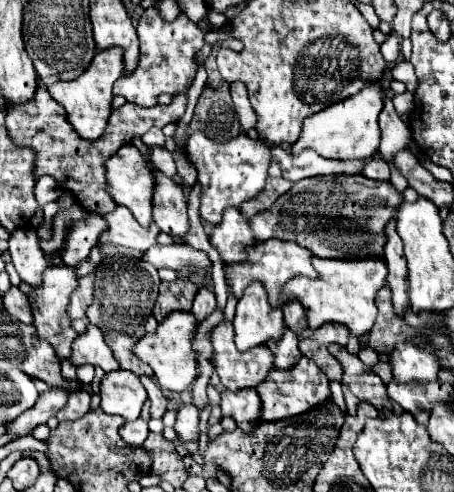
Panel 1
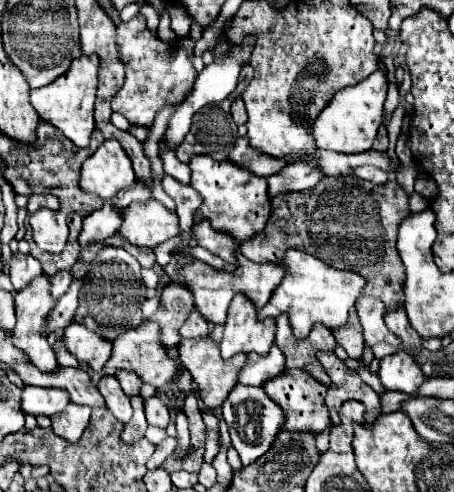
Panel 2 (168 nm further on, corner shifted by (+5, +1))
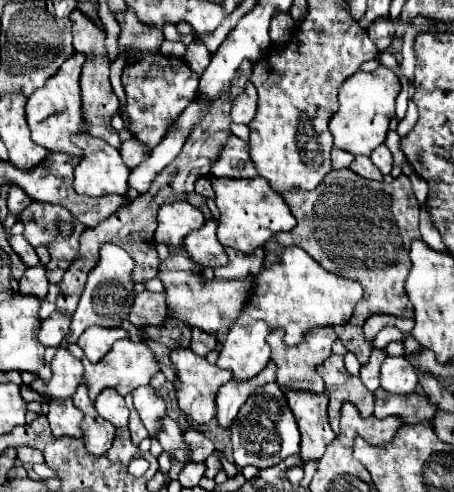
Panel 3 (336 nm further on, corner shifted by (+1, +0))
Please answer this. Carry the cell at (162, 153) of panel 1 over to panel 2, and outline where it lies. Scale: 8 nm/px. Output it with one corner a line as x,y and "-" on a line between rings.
169,174
163,176
163,190
177,204
177,216
179,216
181,232
183,234
189,234
191,232
191,226
193,226
193,210
197,210
197,206
201,204
201,196
191,186
177,182

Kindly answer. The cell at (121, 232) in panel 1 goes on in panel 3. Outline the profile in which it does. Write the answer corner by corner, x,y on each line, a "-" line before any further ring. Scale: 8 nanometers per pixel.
177,201
165,203
159,209
157,223
159,225
155,231
155,241
163,241
169,247
179,247
191,231
199,229
205,223
205,217
187,201

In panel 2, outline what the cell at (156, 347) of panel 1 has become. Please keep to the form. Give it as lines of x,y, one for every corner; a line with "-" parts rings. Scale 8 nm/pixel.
143,322
139,328
119,334
113,340
113,356
103,366
101,374
115,374
115,370
125,368
125,370
133,370
133,372
141,374
143,382
147,382
155,388
163,388
165,384
169,384
175,378
175,374
179,372
179,364
175,358
171,358
167,354
167,348
161,344
159,338
161,338
161,326
157,322

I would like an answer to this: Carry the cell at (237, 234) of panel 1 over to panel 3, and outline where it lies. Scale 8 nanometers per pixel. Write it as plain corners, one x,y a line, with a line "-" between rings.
205,221
205,225
193,231
193,235
189,235
183,243
187,255
193,259
199,271
205,267
215,269
227,263
227,253
225,253
225,247
217,241
215,227
217,225
213,221

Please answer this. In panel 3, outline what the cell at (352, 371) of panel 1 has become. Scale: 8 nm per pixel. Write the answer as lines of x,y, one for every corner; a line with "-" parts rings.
331,355
325,363
317,367
317,373
325,381
325,393
329,397
327,415
331,429
335,433
339,433
339,409
343,401
353,403
361,413
361,417
373,415
373,393
367,391
367,387
361,383
359,377
347,373
341,355

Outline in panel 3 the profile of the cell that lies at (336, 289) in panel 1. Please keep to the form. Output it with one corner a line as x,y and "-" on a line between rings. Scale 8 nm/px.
287,247
281,259
269,267
263,267
261,273
253,279
253,289
249,303
237,317
239,325
249,325
253,321
265,321
269,329
285,331
285,345
297,345
303,339
303,333
313,327
335,327
349,321
357,301
363,297
363,289
357,281
347,281
325,271
311,255
301,247

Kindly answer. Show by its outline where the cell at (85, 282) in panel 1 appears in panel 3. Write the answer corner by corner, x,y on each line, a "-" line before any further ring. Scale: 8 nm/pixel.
53,313
51,317
47,317
45,321
41,321
39,331
37,331
37,339
43,347
59,347
63,337
69,333
69,317
61,317
61,313

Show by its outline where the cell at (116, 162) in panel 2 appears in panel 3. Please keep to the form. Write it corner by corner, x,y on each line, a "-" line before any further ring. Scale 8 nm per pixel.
75,135
73,143
83,149
81,163
75,167
75,181
73,189
77,193
89,195
89,197
101,197
109,193
125,195
127,193
127,177
129,177
129,167
121,161
121,155
115,147
111,147
103,139
93,139
91,135

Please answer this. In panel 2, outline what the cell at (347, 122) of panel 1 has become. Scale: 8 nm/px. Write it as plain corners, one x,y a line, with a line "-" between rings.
377,70
369,78
337,92
333,96
333,102
313,122
311,134
317,142
317,148
325,148
325,150
333,150
333,152
369,150
377,136
377,128
383,122
381,114
383,114
385,96
387,96
387,76
383,74
383,70

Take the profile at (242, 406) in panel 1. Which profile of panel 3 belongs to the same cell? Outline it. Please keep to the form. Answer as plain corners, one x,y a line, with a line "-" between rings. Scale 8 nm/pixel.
277,383
259,387
245,401
245,405
239,409
239,415
231,427
231,443
233,443
233,459
239,467
253,465
257,469
267,469
299,453
297,421
287,405
285,391

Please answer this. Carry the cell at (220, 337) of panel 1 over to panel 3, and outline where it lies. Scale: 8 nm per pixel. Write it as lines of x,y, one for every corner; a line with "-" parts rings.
183,347
181,349
173,349
169,357
171,357
171,363
177,369
175,391
177,391
177,405
179,405
179,409
185,415
189,415
199,425
209,423
213,419
213,415
215,415
213,399
215,399
219,387
223,385
223,369
219,369
217,365
207,363
205,357
199,357
191,349
183,349

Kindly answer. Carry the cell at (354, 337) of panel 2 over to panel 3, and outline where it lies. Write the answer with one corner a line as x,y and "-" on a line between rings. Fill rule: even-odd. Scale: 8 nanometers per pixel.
327,175
327,179
317,189
289,191
283,195
283,199
297,219
297,227
287,233
277,233
267,241
265,251
269,251
269,257
265,257
265,265
271,265
275,259
279,259
285,247
297,245
337,277
361,283
365,291
361,301
355,305
345,329
335,329
335,333
345,349
355,353
361,365
365,365
373,349
373,345
367,345
363,337
365,319
375,313
413,317
413,305
405,293
405,279
411,269
411,241
421,239
421,233
419,201
413,195
411,181
407,175
399,175
393,183
339,179
-
369,231
373,235
369,235

